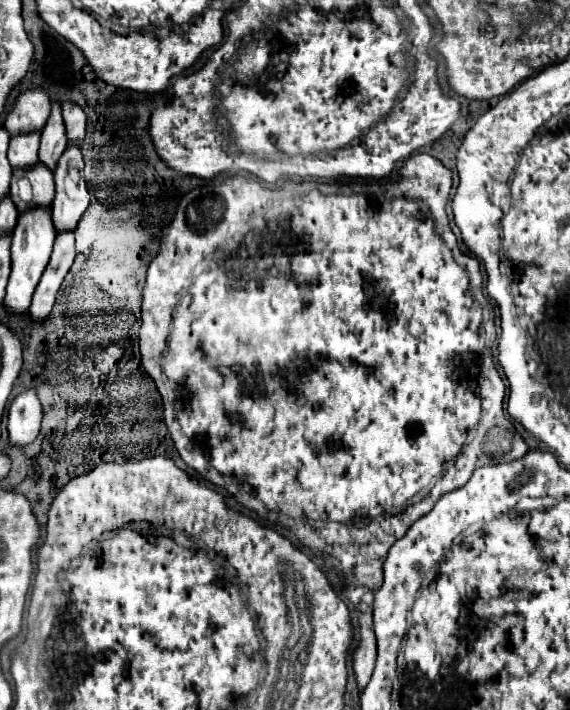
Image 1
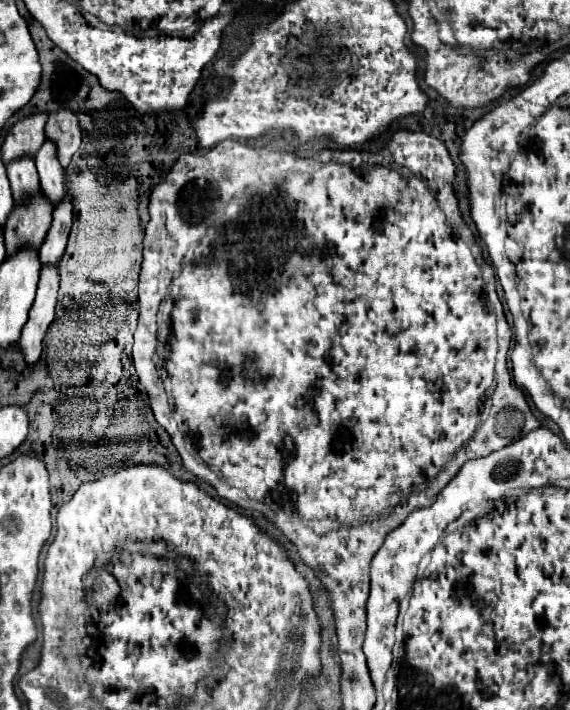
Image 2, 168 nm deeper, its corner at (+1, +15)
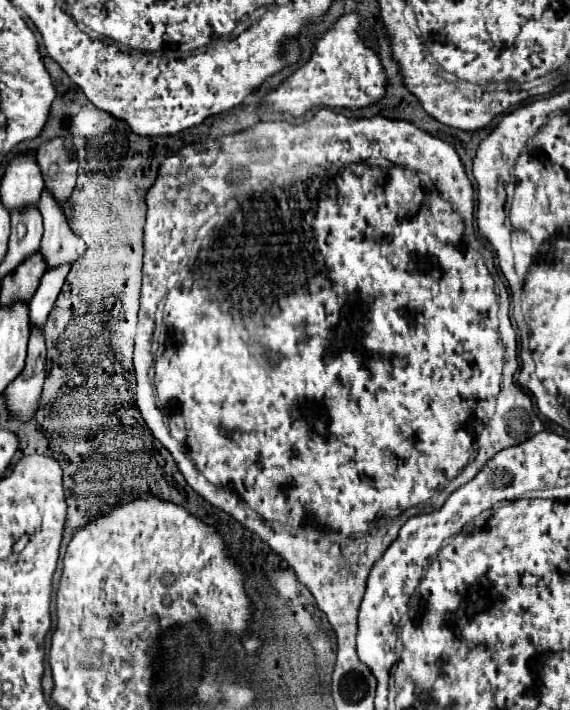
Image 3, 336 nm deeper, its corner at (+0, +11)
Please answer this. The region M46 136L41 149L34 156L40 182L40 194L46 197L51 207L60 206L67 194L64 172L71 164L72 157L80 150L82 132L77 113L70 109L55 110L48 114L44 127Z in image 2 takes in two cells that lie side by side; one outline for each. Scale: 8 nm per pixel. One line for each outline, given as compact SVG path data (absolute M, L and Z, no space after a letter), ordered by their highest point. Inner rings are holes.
M60 109L48 114L44 133L46 140L54 144L58 164L66 171L82 142L77 113L70 109Z
M48 140L34 156L40 182L40 194L46 197L51 207L60 206L67 194L63 168L58 164L54 144Z

